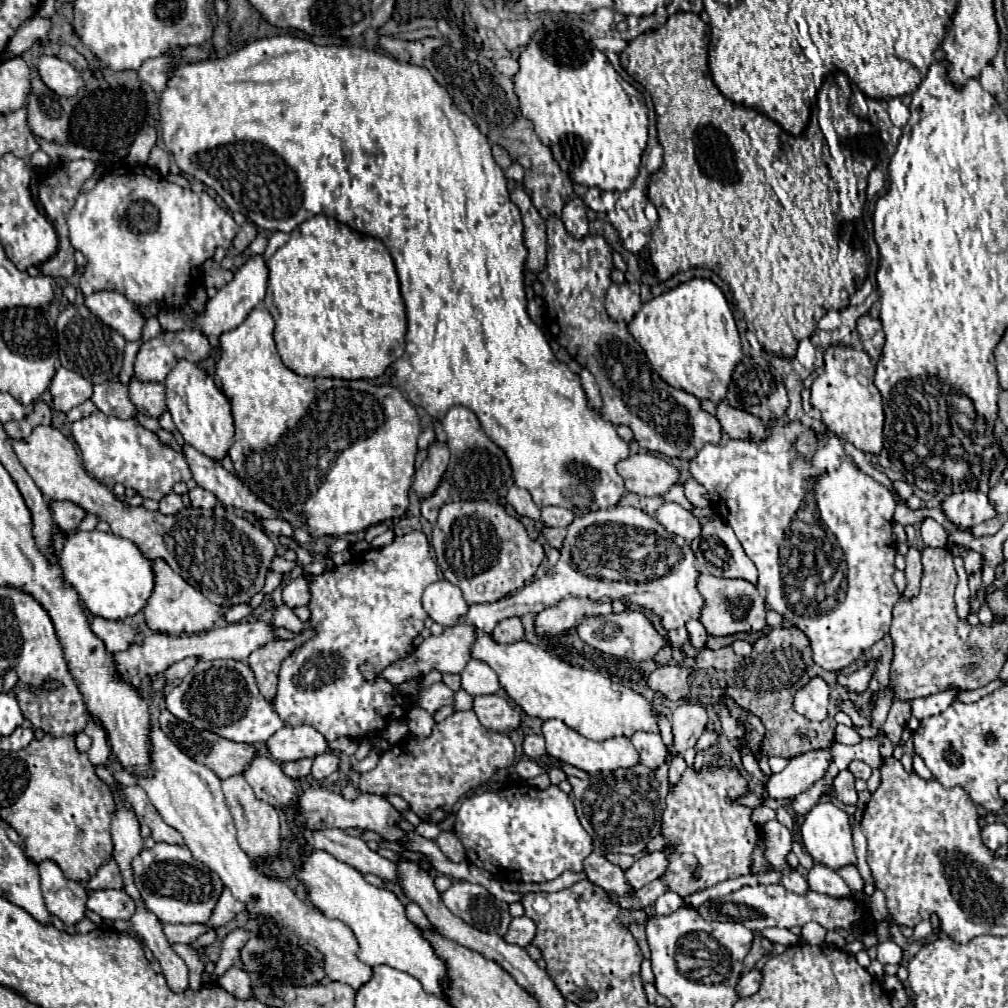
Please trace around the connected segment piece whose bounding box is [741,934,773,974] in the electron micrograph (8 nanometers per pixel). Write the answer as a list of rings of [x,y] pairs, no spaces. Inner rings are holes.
[[[755,934],[753,946],[751,946],[751,950],[749,950],[747,958],[743,960],[743,968],[741,968],[741,974],[745,974],[745,972],[753,970],[753,968],[755,968],[755,964],[757,964],[757,960],[759,960],[761,956],[769,954],[771,950],[773,950],[773,944],[771,944],[767,938],[763,938],[761,934]]]

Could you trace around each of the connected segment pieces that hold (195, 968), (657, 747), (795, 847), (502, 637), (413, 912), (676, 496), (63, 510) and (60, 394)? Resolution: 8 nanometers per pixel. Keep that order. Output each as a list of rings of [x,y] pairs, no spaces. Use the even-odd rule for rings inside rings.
[[[175,944],[173,950],[185,960],[189,972],[193,972],[193,986],[195,986],[195,990],[199,990],[199,988],[201,988],[201,978],[199,978],[199,974],[201,974],[203,968],[205,968],[205,962],[201,960],[201,954],[199,954],[197,948],[193,948],[191,944]]]
[[[635,732],[631,736],[633,746],[639,750],[641,754],[641,764],[645,764],[647,768],[659,768],[661,764],[665,764],[667,758],[667,748],[661,740],[659,734],[647,734],[647,732]]]
[[[797,841],[792,842],[792,851],[796,854],[799,864],[805,869],[810,870],[814,866],[814,860],[802,847],[802,844]]]
[[[507,618],[501,624],[497,624],[493,632],[493,640],[499,644],[513,644],[517,640],[523,640],[523,624],[519,618]]]
[[[409,902],[409,904],[407,904],[407,918],[409,918],[415,926],[419,926],[419,928],[423,928],[423,930],[435,930],[435,928],[431,926],[431,922],[427,920],[425,912],[423,912],[415,902]]]
[[[679,482],[679,484],[675,484],[665,496],[663,496],[667,502],[675,502],[675,504],[679,504],[679,506],[683,506],[685,510],[693,510],[695,506],[685,498],[685,492],[683,492],[683,484]]]
[[[49,500],[49,510],[53,514],[53,520],[55,524],[65,532],[65,534],[71,534],[77,530],[77,526],[81,524],[83,516],[85,516],[85,510],[73,502],[67,502],[67,500]]]
[[[59,368],[49,390],[53,396],[53,406],[61,412],[69,412],[71,408],[91,398],[93,384],[89,384],[89,380],[85,380],[83,376],[69,372],[67,368]]]

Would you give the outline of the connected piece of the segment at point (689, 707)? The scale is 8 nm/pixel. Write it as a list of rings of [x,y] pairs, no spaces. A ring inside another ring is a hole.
[[[683,702],[671,716],[673,736],[675,736],[675,752],[683,752],[689,746],[695,746],[699,736],[703,734],[709,722],[707,708],[699,702]]]

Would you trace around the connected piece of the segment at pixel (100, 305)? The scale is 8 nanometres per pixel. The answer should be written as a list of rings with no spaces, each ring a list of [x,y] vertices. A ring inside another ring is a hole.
[[[95,292],[85,298],[85,306],[103,320],[109,328],[119,332],[127,342],[139,340],[143,332],[143,316],[139,310],[119,292]]]

